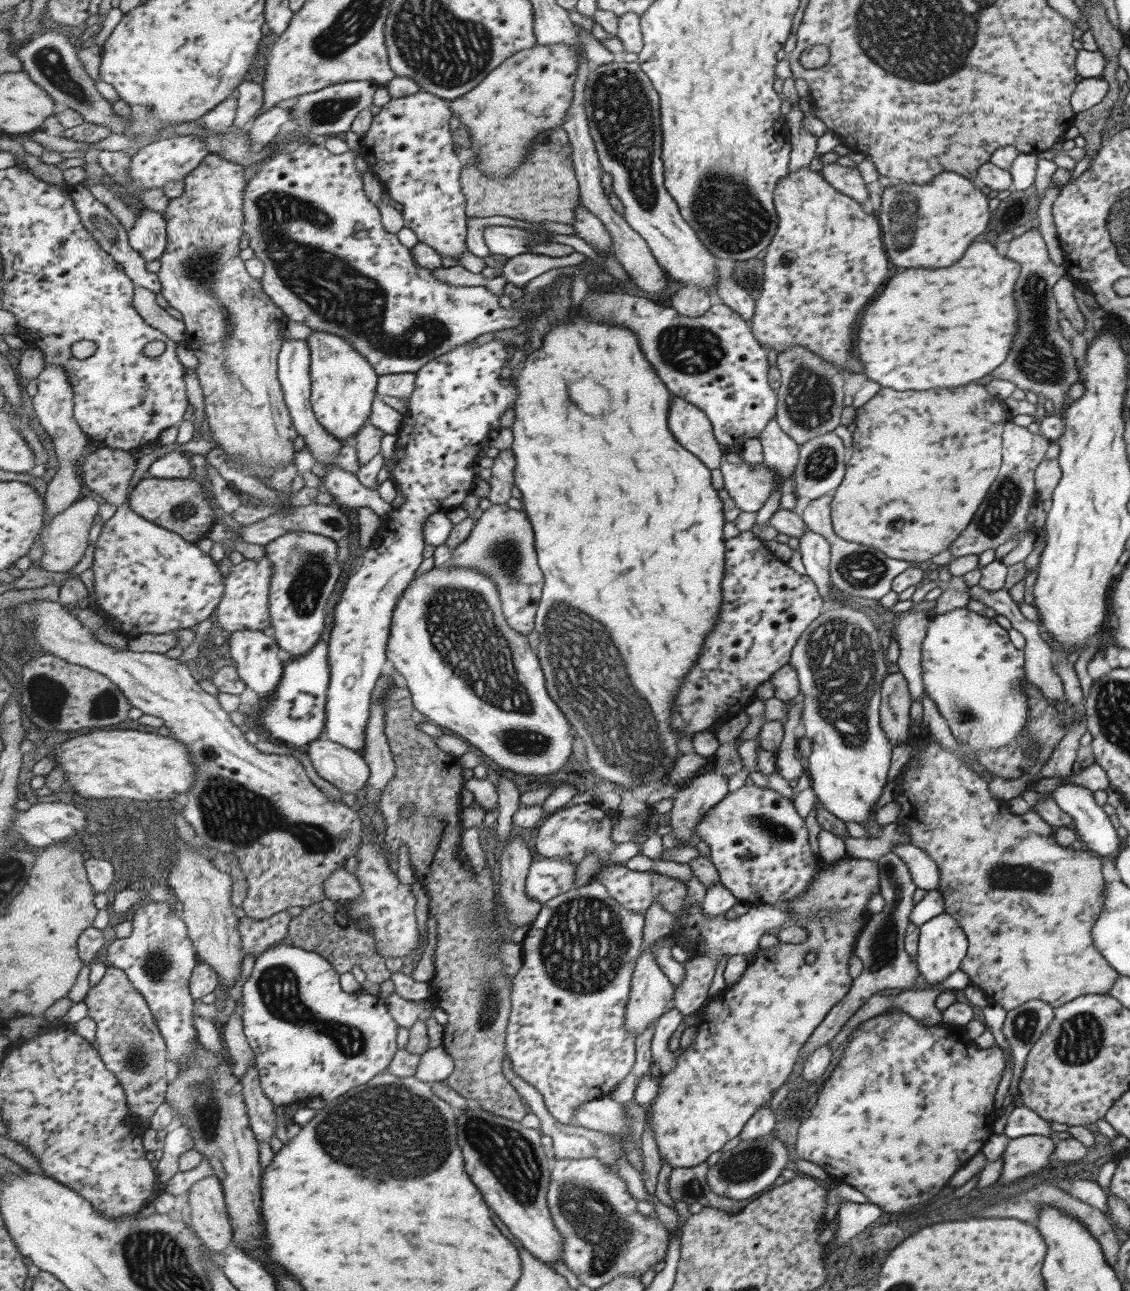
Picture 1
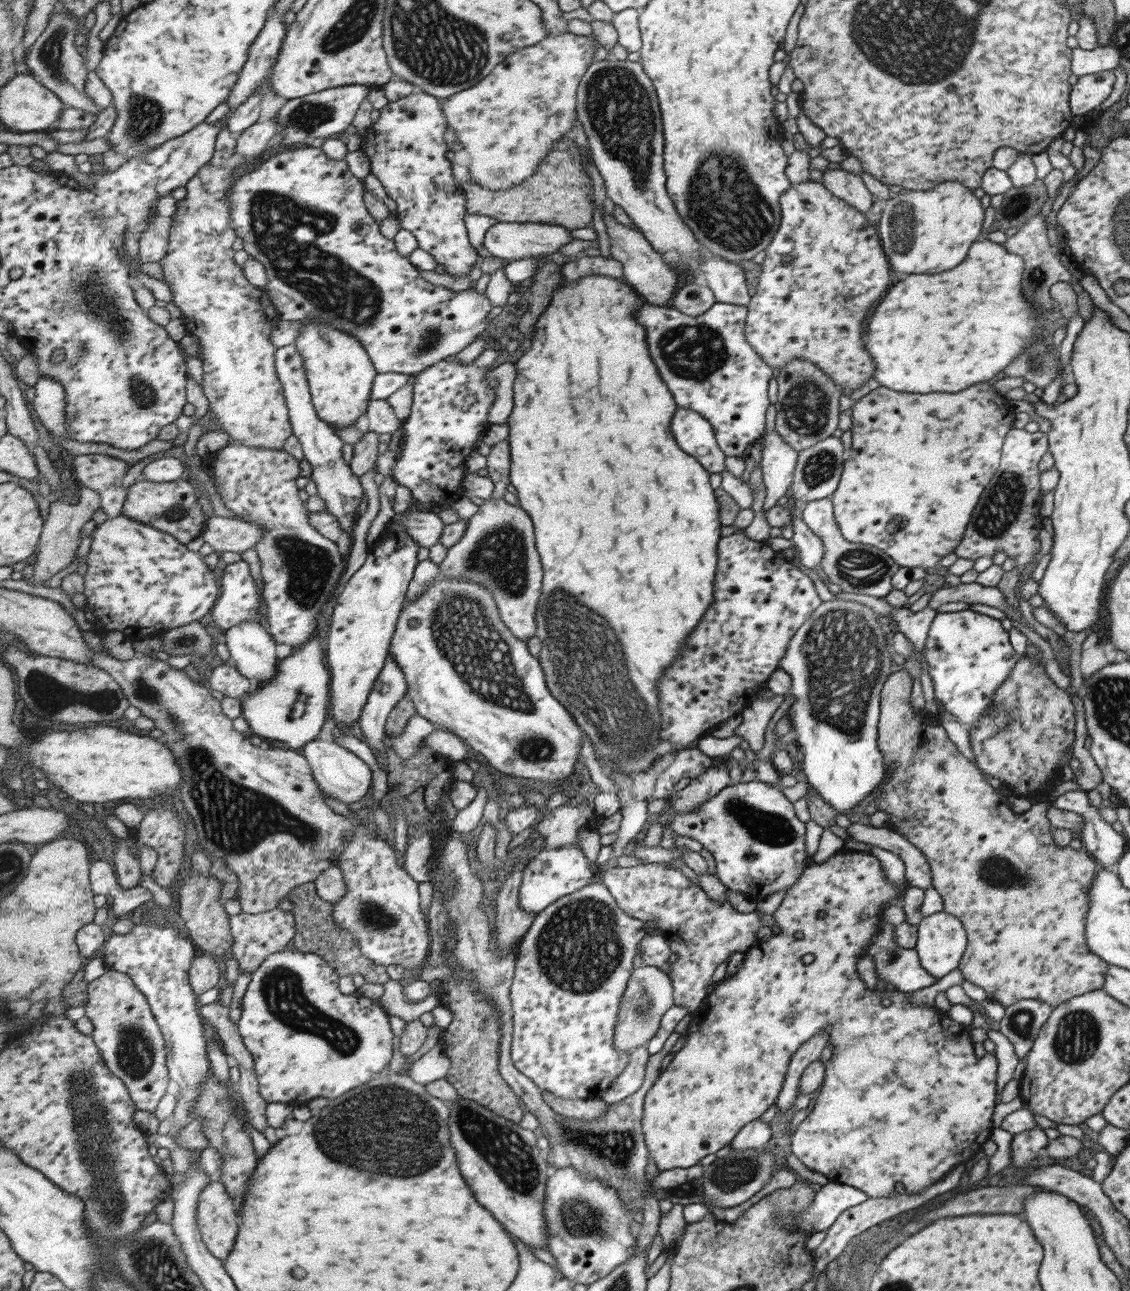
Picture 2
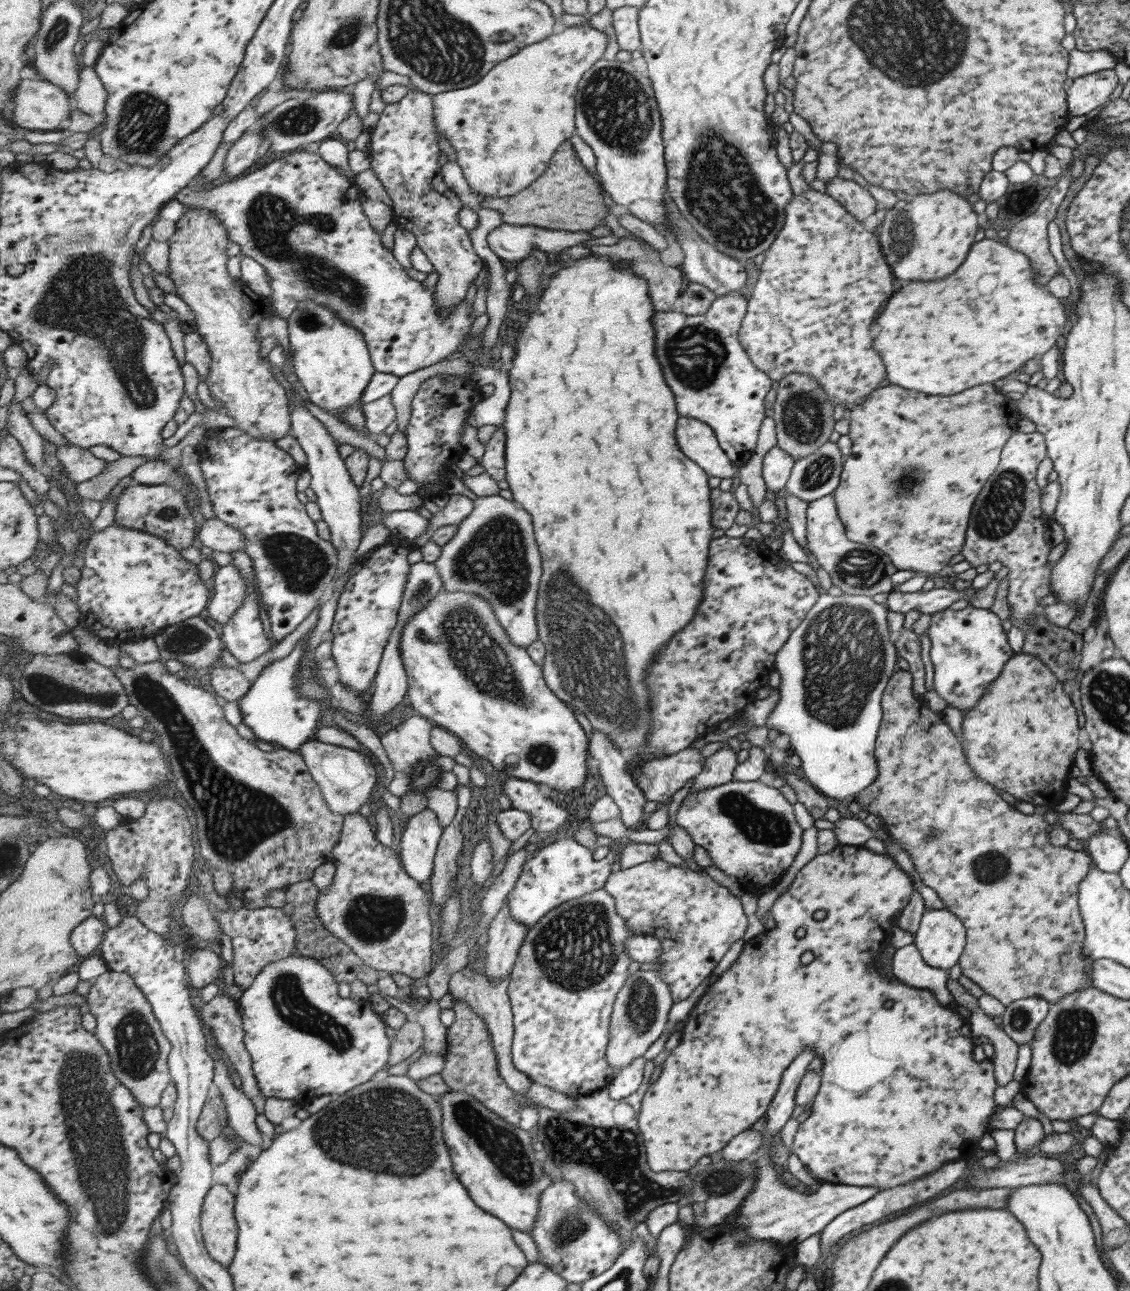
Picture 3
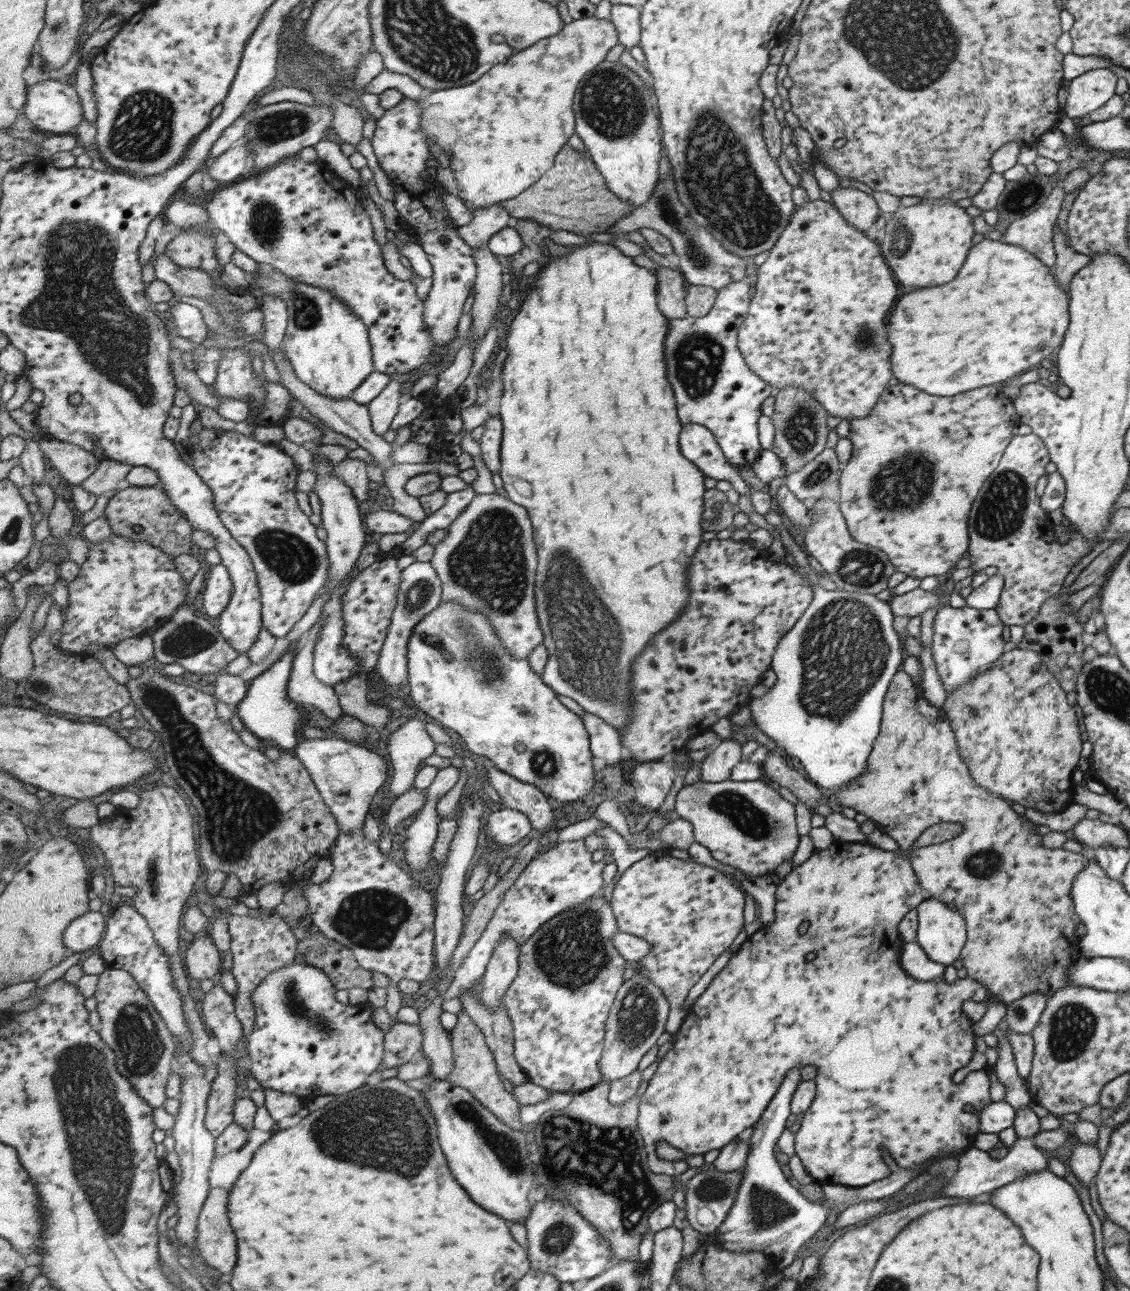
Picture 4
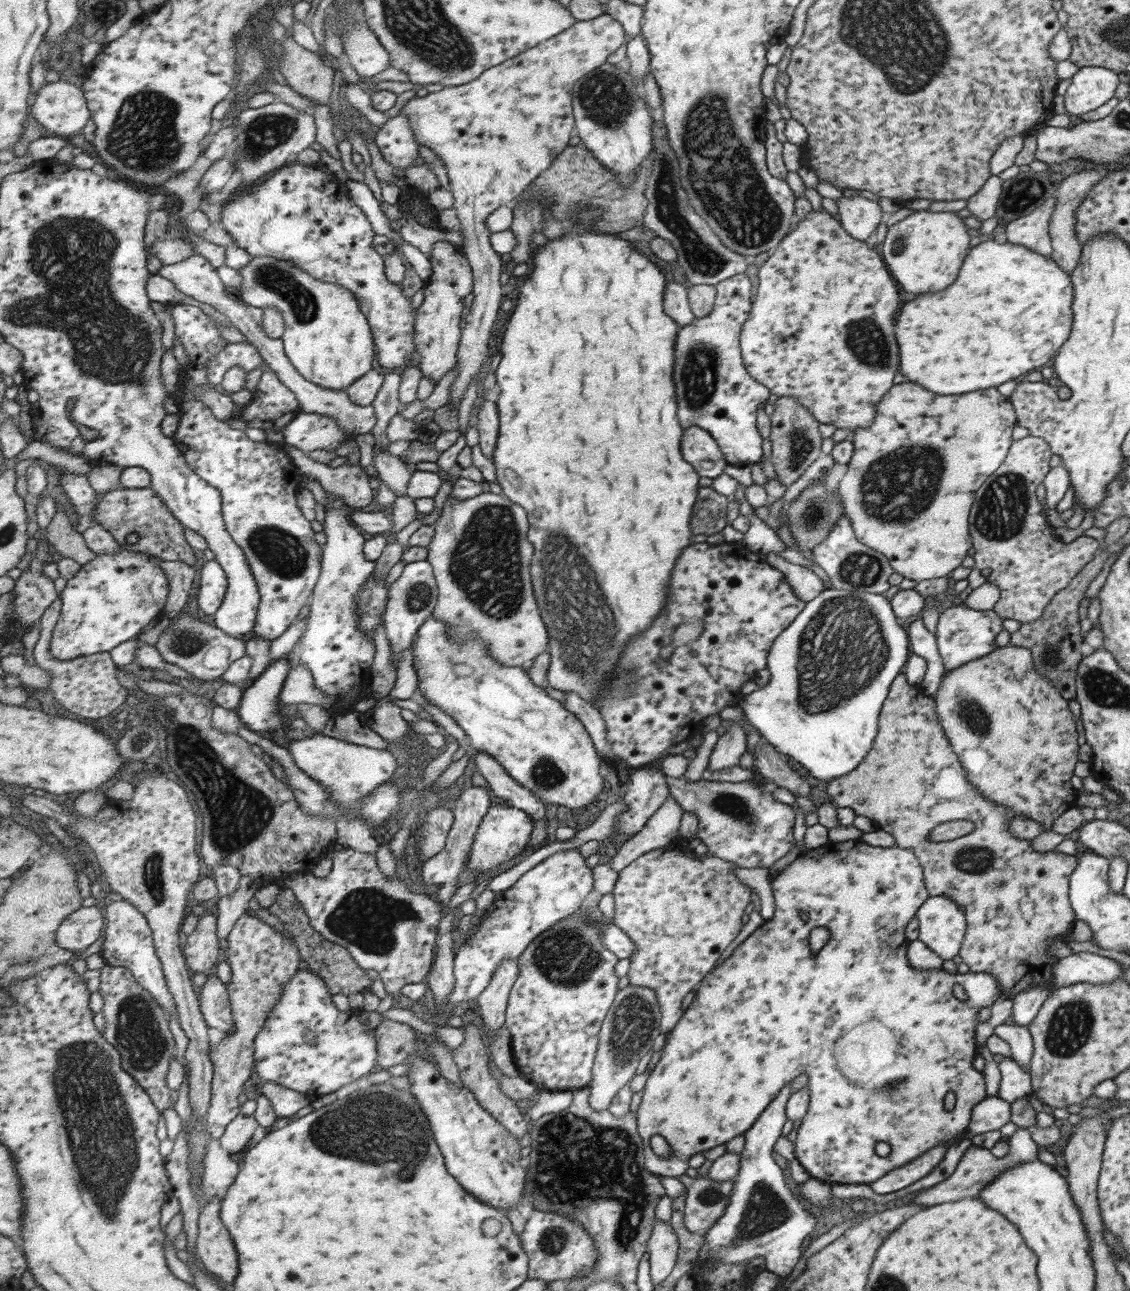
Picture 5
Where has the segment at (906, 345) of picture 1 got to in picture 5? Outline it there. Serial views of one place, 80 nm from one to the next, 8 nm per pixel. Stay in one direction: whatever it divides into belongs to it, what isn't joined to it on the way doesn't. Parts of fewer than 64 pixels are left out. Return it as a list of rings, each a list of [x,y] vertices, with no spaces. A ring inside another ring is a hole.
[[[993,238],[983,239],[980,243],[973,246],[965,255],[965,262],[961,264],[961,270],[957,274],[957,280],[937,292],[937,294],[919,294],[913,300],[909,300],[907,304],[901,306],[897,318],[895,318],[895,340],[899,344],[899,374],[903,374],[907,380],[921,384],[925,390],[935,392],[935,394],[965,394],[965,392],[973,392],[973,390],[981,390],[981,388],[989,388],[989,386],[999,386],[1007,380],[1013,380],[1021,374],[1031,372],[1033,368],[1043,366],[1049,358],[1053,358],[1057,352],[1057,348],[1061,346],[1069,336],[1069,328],[1071,328],[1071,298],[1073,297],[1073,287],[1071,284],[1070,275],[1062,268],[1057,266],[1057,263],[1051,258],[1039,256],[1036,252],[1027,250],[1024,246],[1005,242],[999,244]]]

